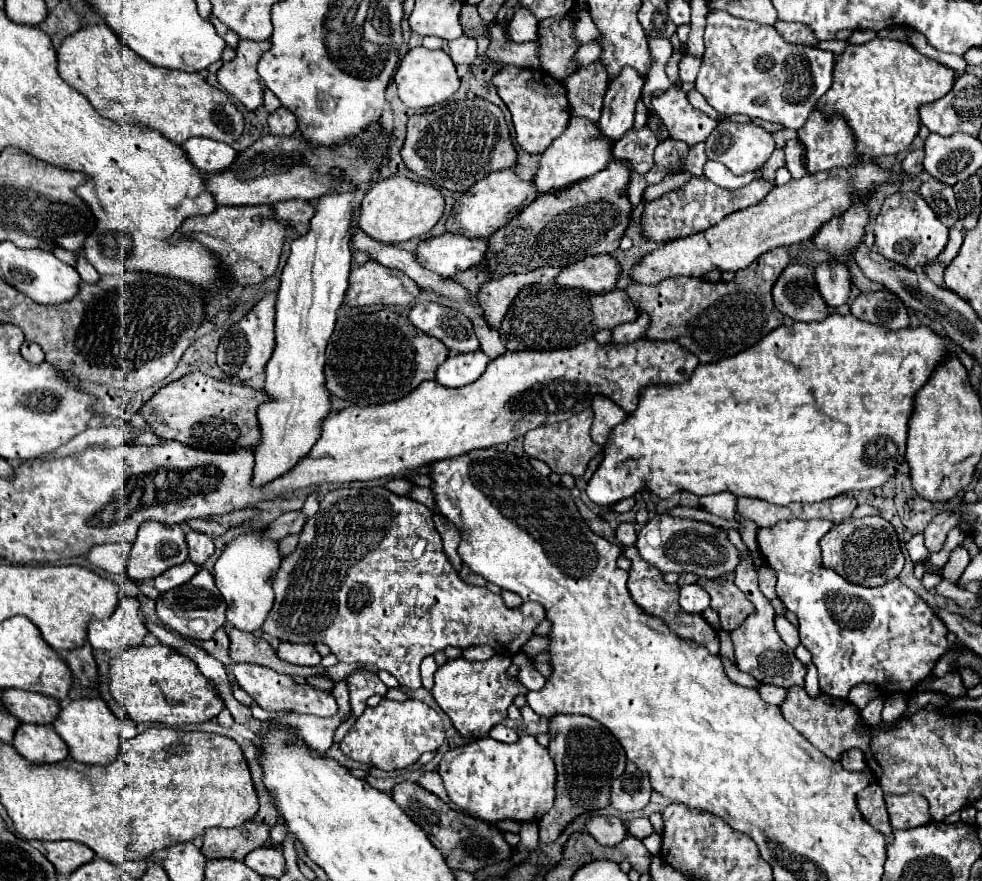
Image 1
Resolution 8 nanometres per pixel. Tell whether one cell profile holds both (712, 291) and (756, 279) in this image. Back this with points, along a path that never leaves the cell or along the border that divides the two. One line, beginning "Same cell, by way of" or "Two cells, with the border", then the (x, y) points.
Same cell, by way of (735, 299)

